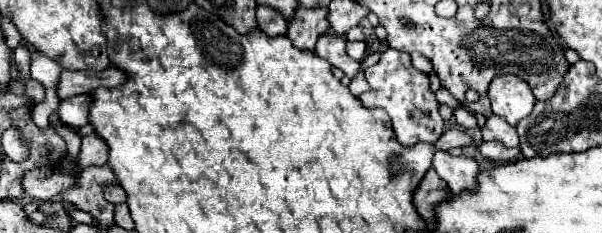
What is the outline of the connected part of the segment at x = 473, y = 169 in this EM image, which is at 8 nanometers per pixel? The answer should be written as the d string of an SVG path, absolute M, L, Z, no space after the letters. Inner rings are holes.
M435 151L433 169L447 183L447 187L453 195L461 193L463 189L473 187L475 177L479 173L479 165L477 165L475 159L453 157L447 151Z

